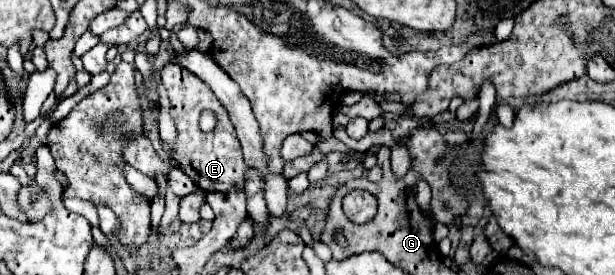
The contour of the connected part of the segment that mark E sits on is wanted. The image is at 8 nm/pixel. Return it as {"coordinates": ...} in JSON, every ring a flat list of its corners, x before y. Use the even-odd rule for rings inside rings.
{"coordinates":[[166,63,160,75,170,97,170,115,178,133,174,143,166,143,166,141,160,141,160,143,164,151,168,151,170,159,174,161,174,167,180,167,186,175,190,175,194,183,206,193,208,191,224,193,234,185,244,185,244,173,248,167,244,165,240,141,236,139,234,125,230,123,224,105,220,105,220,101,216,99,216,95,208,89,204,81,196,79,194,73,186,71,178,63],[206,109,216,115,216,127,208,133,204,133,198,125,200,113]]}

